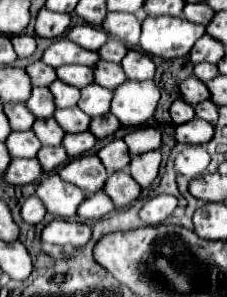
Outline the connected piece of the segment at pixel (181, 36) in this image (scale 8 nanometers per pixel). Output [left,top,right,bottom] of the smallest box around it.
[141,16,205,58]

